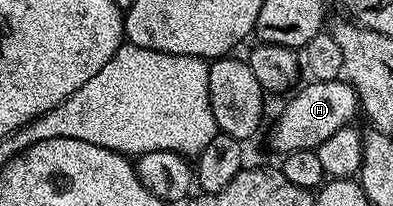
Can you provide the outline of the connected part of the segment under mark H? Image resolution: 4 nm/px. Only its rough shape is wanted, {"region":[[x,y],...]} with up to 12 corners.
{"region":[[309,81],[280,110],[280,156],[315,150],[358,114],[355,88]]}

